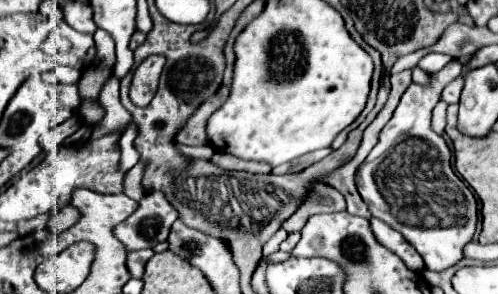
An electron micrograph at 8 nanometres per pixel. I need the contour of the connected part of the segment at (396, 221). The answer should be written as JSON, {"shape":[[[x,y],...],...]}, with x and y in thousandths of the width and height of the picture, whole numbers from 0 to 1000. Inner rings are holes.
{"shape":[[[912,201],[904,207],[888,241],[867,248],[867,282],[863,289],[839,289],[827,282],[815,316],[803,337],[803,357],[795,364],[787,405],[771,425],[763,446],[763,473],[755,500],[743,514],[735,548],[719,568],[715,582],[715,636],[727,677],[735,684],[747,738],[767,745],[779,759],[787,779],[807,793],[807,806],[843,861],[843,874],[855,895],[859,922],[892,922],[908,901],[916,901],[924,881],[932,881],[932,840],[948,820],[956,793],[956,759],[960,759],[960,690],[944,636],[912,588],[908,575],[908,520],[892,480],[892,466],[876,459],[863,432],[863,384],[871,357],[884,344],[888,303],[912,276],[928,248],[928,221]],[[819,473],[843,473],[827,486],[863,486],[863,493],[807,493],[823,486]]]}

